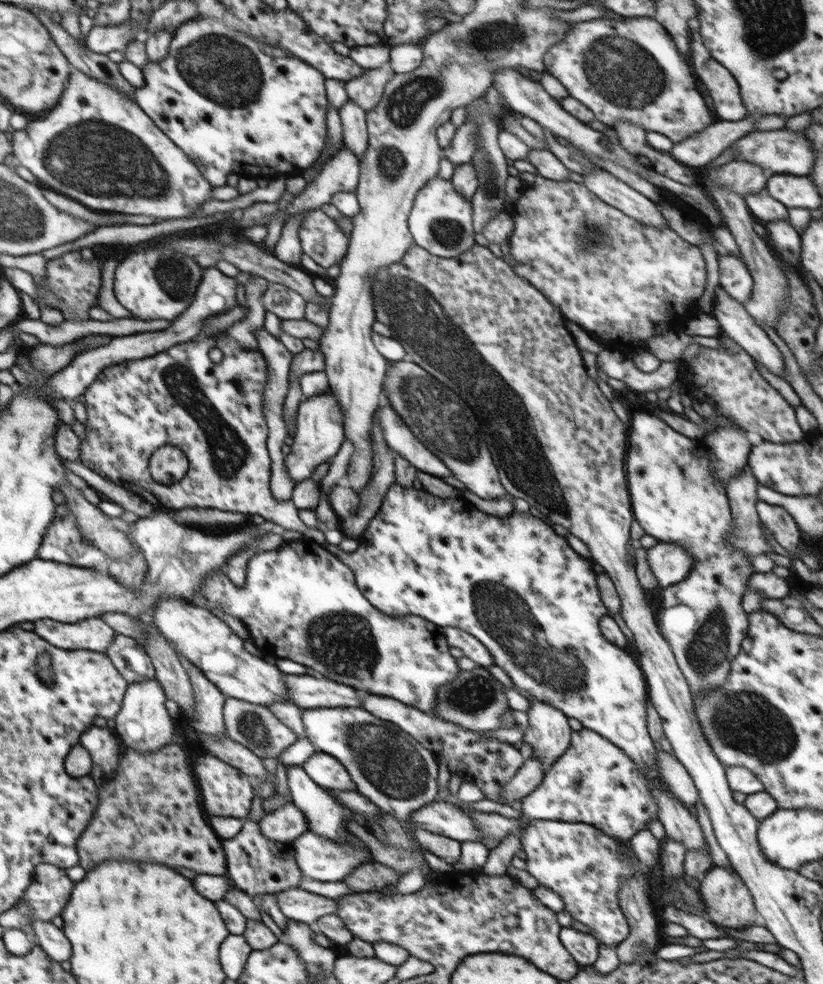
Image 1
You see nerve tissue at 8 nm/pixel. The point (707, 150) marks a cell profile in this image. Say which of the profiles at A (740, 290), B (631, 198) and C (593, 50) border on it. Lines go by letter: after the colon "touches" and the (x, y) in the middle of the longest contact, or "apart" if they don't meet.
A: apart
B: apart
C: touches (693, 133)

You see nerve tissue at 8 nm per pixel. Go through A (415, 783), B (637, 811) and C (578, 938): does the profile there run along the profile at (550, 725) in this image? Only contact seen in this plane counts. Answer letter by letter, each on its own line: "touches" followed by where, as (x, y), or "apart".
A: apart
B: touches (563, 753)
C: apart

